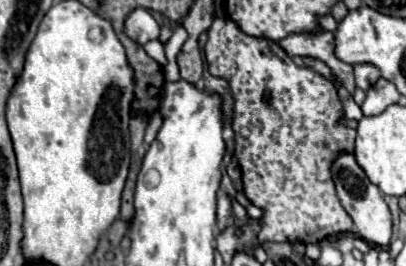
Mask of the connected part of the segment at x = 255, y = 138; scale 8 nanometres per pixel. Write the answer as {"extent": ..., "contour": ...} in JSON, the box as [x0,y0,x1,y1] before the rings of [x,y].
{"extent":[207,18,355,244],"contour":[[[215,18],[209,28],[207,66],[213,76],[223,76],[229,80],[235,96],[235,156],[243,172],[245,196],[253,206],[263,210],[263,216],[259,218],[261,232],[257,234],[259,244],[267,240],[311,244],[349,232],[353,228],[353,220],[337,198],[331,166],[339,154],[353,154],[355,130],[341,124],[345,112],[337,98],[335,86],[317,72],[305,66],[297,66],[277,42],[243,34],[229,18]]]}

